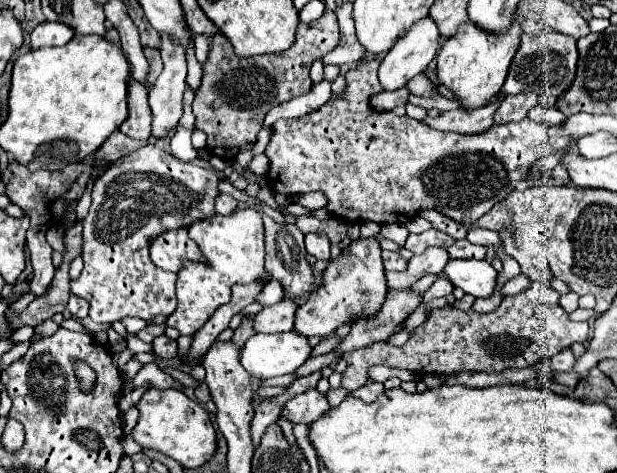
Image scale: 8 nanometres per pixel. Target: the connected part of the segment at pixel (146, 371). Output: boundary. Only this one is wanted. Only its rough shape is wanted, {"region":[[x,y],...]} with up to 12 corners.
{"region":[[144,364],[132,378],[134,388],[150,382],[154,388],[180,388],[156,364]]}

